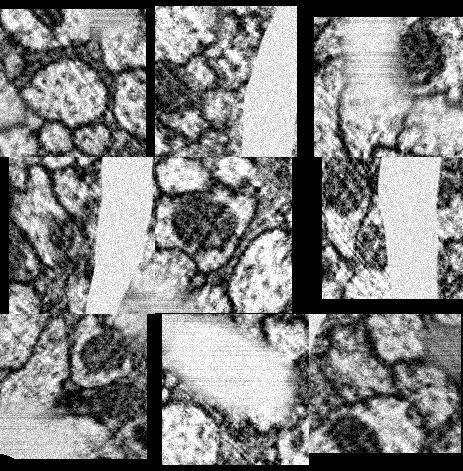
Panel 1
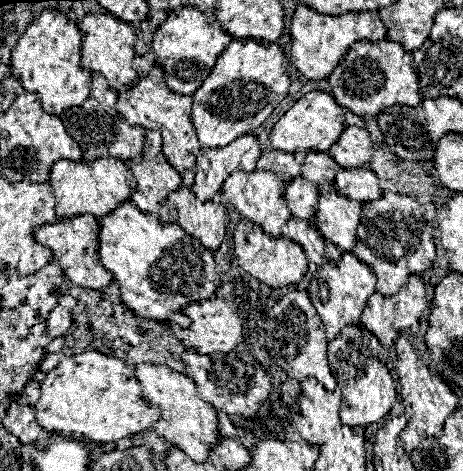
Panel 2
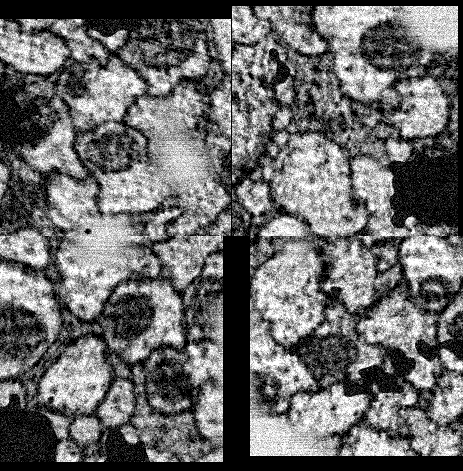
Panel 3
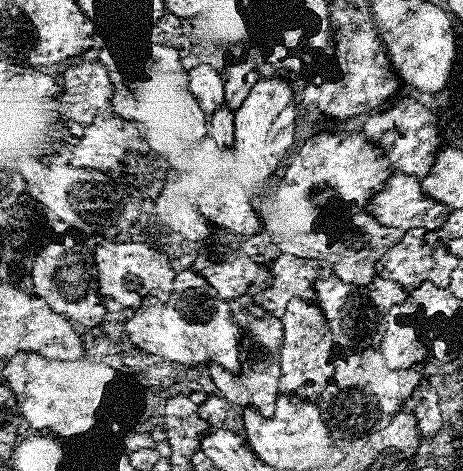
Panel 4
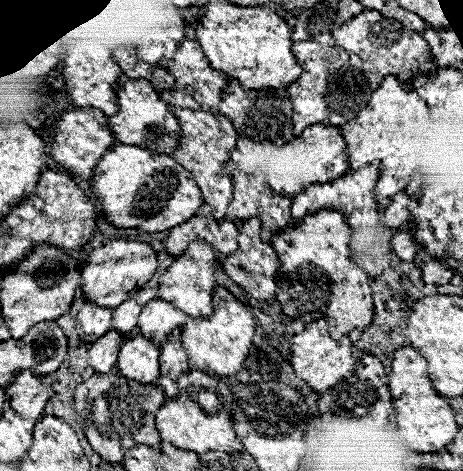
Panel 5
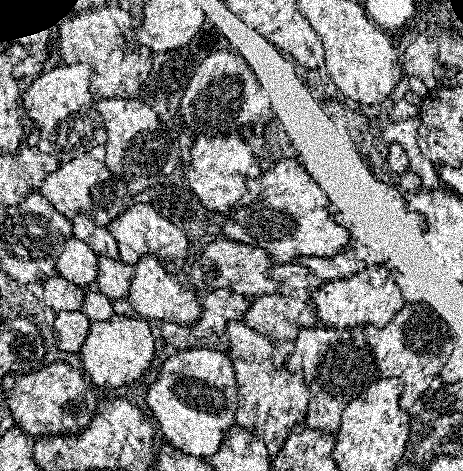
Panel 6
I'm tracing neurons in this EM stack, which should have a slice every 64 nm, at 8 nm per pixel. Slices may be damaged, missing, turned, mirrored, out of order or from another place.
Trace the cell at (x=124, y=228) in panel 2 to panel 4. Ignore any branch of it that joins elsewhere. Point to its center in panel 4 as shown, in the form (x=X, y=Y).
(x=196, y=324)

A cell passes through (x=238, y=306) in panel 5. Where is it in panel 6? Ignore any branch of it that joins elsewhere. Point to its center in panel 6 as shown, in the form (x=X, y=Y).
(x=141, y=229)

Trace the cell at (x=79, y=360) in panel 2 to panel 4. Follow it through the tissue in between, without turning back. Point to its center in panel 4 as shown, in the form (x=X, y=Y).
(x=85, y=402)

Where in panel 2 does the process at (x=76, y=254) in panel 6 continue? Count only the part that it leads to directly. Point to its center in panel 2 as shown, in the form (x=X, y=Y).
(x=336, y=215)

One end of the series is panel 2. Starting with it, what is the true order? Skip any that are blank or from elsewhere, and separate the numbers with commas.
2, 3, 5, 6, 1, 4

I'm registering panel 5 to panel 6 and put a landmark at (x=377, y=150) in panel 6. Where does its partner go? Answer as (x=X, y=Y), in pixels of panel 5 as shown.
(x=391, y=269)

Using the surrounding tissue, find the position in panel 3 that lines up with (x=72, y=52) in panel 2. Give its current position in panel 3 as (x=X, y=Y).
(x=308, y=281)

